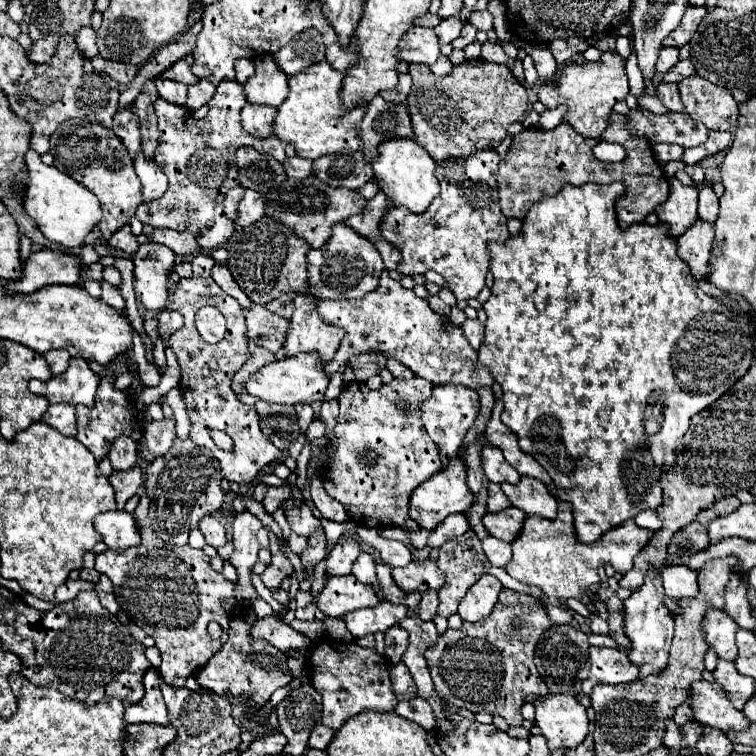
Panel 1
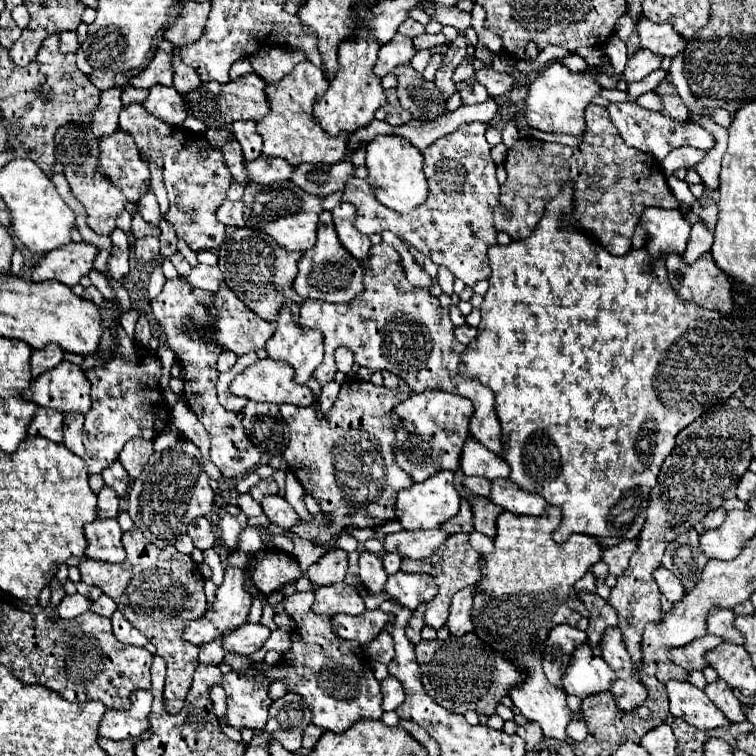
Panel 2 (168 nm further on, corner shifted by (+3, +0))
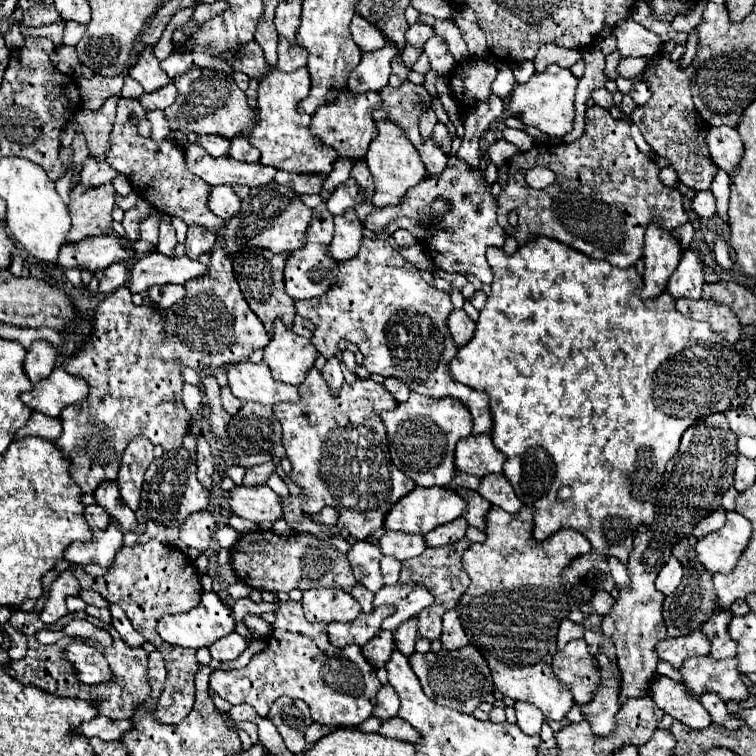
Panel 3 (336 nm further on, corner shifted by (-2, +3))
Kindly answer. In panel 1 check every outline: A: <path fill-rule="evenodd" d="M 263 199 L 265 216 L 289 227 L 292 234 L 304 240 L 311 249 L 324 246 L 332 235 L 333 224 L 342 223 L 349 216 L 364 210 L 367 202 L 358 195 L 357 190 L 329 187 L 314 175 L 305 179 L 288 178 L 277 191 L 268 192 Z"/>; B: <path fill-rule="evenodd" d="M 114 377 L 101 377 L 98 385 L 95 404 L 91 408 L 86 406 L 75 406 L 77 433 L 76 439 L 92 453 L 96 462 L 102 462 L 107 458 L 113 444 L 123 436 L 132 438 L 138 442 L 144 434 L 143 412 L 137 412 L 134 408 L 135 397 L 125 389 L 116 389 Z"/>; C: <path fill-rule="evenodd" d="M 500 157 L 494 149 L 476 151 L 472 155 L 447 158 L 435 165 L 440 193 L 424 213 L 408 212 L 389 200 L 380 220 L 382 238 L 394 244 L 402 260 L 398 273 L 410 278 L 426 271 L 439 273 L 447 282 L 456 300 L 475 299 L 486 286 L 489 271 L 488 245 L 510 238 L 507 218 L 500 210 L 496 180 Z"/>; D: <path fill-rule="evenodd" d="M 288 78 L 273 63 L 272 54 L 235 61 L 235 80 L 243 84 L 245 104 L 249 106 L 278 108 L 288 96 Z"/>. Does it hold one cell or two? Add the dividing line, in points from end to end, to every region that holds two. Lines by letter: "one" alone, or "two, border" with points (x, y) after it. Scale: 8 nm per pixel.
A: one
B: one
C: one
D: two, border (254, 59), (254, 70), (243, 84)

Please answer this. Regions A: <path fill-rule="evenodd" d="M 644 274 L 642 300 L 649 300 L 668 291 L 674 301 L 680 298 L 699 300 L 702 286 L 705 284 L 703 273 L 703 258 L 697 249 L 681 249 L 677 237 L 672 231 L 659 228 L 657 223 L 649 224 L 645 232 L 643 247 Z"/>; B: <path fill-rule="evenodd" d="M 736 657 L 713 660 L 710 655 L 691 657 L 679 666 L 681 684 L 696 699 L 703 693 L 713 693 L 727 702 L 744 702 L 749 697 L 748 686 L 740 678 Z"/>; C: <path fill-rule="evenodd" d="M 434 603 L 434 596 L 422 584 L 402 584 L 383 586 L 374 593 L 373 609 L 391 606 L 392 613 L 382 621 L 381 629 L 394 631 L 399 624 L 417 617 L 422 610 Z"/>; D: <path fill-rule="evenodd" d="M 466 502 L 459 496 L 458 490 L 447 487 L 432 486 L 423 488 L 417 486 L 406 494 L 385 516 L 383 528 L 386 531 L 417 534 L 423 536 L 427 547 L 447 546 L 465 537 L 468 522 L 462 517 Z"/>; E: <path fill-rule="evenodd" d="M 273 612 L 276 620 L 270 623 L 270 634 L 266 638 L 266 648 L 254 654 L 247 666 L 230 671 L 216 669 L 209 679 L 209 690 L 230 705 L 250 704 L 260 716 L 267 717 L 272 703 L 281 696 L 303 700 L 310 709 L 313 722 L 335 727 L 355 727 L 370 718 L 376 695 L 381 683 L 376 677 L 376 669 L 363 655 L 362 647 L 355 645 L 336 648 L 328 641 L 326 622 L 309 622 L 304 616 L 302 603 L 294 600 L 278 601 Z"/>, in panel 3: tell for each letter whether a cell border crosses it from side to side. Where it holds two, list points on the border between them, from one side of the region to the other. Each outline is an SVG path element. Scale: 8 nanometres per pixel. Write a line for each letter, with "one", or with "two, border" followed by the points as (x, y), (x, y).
A: two, border (683, 252), (669, 276), (666, 285), (667, 290)
B: one
C: one
D: two, border (461, 516), (434, 527), (423, 536)
E: one

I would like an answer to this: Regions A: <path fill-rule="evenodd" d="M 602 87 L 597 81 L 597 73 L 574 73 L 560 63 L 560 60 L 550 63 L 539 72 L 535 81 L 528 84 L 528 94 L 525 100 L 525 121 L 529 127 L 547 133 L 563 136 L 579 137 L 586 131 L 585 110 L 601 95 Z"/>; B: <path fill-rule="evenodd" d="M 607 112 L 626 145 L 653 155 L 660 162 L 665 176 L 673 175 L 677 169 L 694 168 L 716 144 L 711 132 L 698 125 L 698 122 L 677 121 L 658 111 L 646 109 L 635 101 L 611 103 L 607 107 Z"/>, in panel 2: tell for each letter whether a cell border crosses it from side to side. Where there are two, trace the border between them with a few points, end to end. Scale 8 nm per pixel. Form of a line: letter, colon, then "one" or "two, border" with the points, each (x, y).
A: one
B: two, border (707, 150), (684, 145), (671, 150), (659, 161)

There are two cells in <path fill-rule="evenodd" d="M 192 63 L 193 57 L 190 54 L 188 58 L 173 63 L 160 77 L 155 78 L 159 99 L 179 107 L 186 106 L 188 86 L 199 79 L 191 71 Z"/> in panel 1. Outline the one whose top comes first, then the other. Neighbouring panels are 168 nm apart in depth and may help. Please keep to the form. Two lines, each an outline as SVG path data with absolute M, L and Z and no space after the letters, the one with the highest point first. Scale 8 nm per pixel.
M192 54L188 58L179 59L179 62L173 63L160 78L169 79L171 81L177 81L184 83L184 85L192 85L198 81L198 77L193 75L191 71L191 65L193 63Z
M160 77L154 80L159 99L164 102L173 103L173 105L186 106L188 86L184 83L162 79Z

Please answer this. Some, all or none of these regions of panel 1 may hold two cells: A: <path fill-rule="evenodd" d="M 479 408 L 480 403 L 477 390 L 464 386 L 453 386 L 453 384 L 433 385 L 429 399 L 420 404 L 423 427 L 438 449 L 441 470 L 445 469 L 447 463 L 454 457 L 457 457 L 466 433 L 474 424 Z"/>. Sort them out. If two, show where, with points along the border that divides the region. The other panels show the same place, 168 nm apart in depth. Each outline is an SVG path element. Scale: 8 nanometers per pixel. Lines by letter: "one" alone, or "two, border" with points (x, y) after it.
A: one

